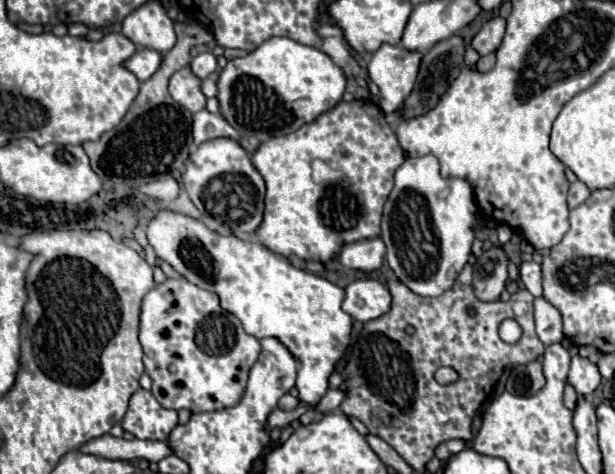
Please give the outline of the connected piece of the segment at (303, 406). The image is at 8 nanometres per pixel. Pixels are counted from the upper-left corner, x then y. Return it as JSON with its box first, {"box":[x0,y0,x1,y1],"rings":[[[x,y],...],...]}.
{"box":[268,403,316,429],"rings":[[[298,403],[298,407],[294,411],[280,411],[276,409],[270,417],[268,417],[268,429],[274,429],[274,427],[286,427],[290,425],[292,421],[298,421],[306,411],[310,409],[316,409],[316,405],[308,405],[308,403]]]}

